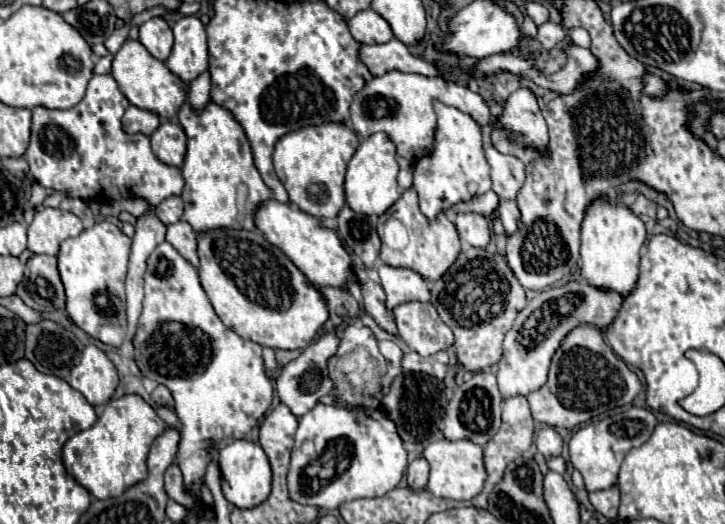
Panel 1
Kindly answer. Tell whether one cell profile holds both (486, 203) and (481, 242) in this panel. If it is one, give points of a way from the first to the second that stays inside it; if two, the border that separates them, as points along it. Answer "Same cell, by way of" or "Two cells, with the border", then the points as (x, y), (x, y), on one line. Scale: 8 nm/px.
Two cells, with the border (454, 215), (456, 213), (476, 212), (490, 219)

